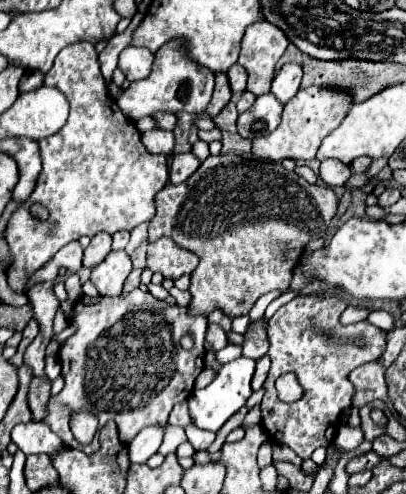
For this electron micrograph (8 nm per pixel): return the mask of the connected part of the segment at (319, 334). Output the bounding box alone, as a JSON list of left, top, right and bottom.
[261,296,385,460]

